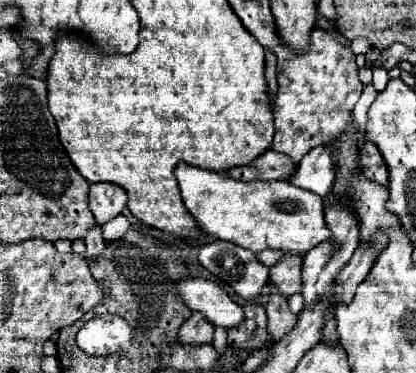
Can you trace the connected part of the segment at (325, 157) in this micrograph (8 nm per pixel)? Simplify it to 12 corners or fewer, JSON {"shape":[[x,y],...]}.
{"shape":[[317,146],[297,164],[289,182],[327,196],[335,184],[331,146]]}

